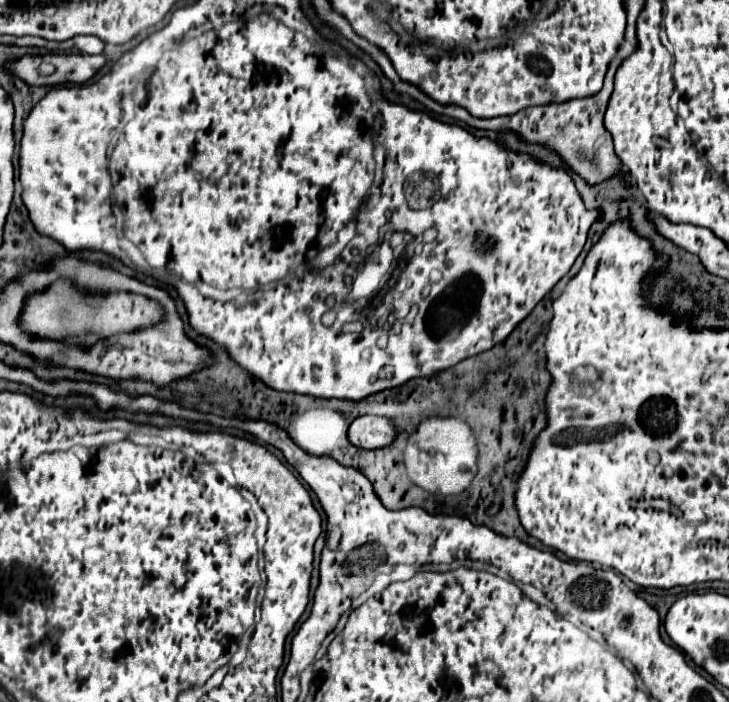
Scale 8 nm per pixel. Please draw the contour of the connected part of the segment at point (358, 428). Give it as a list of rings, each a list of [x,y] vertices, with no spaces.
[[[373,415],[357,417],[349,427],[349,441],[355,447],[363,449],[377,449],[389,445],[395,439],[395,435],[397,431],[393,423],[385,417],[373,417]]]

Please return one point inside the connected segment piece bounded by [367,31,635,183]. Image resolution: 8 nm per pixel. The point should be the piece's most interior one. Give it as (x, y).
(574, 128)

